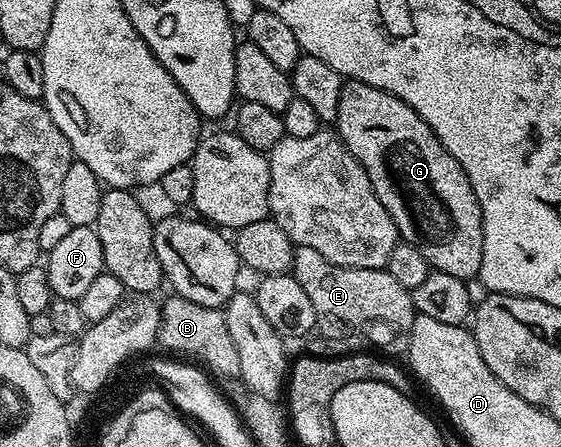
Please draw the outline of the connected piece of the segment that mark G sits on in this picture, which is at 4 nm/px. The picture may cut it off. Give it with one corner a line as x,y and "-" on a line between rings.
345,80
340,86
338,99
338,115
334,122
335,132
344,146
362,163
366,175
370,179
370,187
374,187
374,195
378,195
378,203
386,207
390,219
394,219
396,229
400,233
400,241
408,241
422,255
426,255
429,266
437,273
454,275
458,279
471,282
479,278
484,254
484,220
482,207
474,195
474,187
470,185
470,177
442,147
438,135
402,99
382,91
378,87
370,87
370,83

